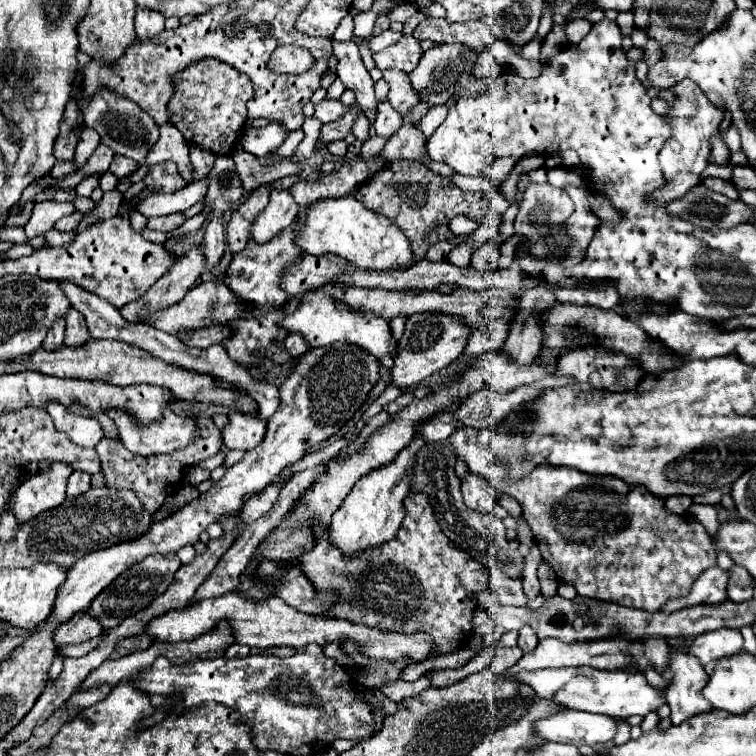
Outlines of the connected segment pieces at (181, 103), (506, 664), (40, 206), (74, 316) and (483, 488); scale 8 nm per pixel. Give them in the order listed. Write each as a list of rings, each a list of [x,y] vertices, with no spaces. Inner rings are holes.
[[[198,61],[196,65],[190,65],[188,69],[184,69],[180,77],[176,77],[176,93],[168,103],[168,117],[170,117],[168,121],[180,129],[180,133],[188,143],[202,145],[216,155],[230,155],[236,139],[242,133],[242,125],[246,117],[246,101],[250,97],[252,97],[252,83],[248,75],[236,73],[236,69],[220,61]]]
[[[520,647],[498,649],[498,653],[494,653],[494,659],[492,659],[492,663],[490,663],[490,669],[492,669],[494,673],[504,673],[504,671],[510,669],[520,657],[522,657],[522,649],[520,649]]]
[[[56,201],[36,203],[32,209],[32,215],[24,227],[26,235],[28,237],[44,235],[48,229],[54,227],[54,223],[58,219],[62,219],[64,215],[72,215],[74,211],[76,211],[76,207],[72,203],[56,203]]]
[[[74,307],[68,311],[68,317],[66,317],[66,339],[64,339],[64,345],[66,347],[82,347],[86,345],[88,341],[92,339],[88,327],[86,327],[86,321],[84,321],[84,315],[78,313]]]
[[[468,473],[462,481],[462,495],[464,495],[464,503],[478,513],[492,513],[502,521],[510,517],[510,513],[502,505],[498,505],[496,499],[492,499],[494,489],[482,477],[472,477],[472,473]]]

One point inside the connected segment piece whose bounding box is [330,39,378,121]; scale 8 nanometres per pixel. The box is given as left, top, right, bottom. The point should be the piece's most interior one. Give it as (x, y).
(351, 70)

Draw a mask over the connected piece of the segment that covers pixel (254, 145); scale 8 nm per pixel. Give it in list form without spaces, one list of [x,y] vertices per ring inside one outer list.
[[[272,121],[266,127],[260,127],[260,129],[254,129],[254,127],[248,129],[242,147],[246,151],[250,151],[252,155],[264,157],[264,155],[272,153],[274,149],[278,149],[284,143],[286,137],[288,137],[288,133],[286,133],[284,125],[278,123],[278,121]]]

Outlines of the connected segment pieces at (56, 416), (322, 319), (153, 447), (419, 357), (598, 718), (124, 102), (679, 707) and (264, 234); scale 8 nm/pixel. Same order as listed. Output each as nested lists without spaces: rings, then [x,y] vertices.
[[[48,405],[48,413],[54,419],[56,431],[66,433],[80,447],[92,449],[104,437],[102,429],[100,429],[100,423],[92,417],[74,415],[66,409],[60,409],[60,405]]]
[[[304,293],[300,309],[294,315],[286,315],[282,321],[282,327],[294,333],[302,333],[310,343],[310,347],[324,347],[336,341],[352,343],[366,349],[378,359],[388,353],[394,355],[396,351],[396,345],[392,343],[390,327],[386,321],[380,321],[380,317],[376,317],[374,313],[352,313],[348,305],[340,301],[332,301],[332,297],[316,297],[316,293]]]
[[[164,413],[164,421],[160,421],[160,425],[148,425],[148,429],[136,429],[136,425],[128,425],[124,417],[112,417],[112,421],[118,427],[118,437],[124,447],[142,457],[184,449],[200,437],[196,421],[176,413]]]
[[[418,313],[416,317],[408,317],[406,331],[398,341],[394,365],[390,367],[390,385],[396,385],[404,391],[408,387],[416,387],[432,373],[446,369],[462,355],[466,339],[468,329],[464,329],[464,323],[456,321],[456,317],[448,317],[442,313]]]
[[[570,709],[536,721],[534,733],[556,743],[594,747],[612,741],[614,735],[618,733],[618,725],[620,721],[614,717]]]
[[[100,89],[100,93],[90,99],[90,103],[82,101],[82,113],[84,123],[100,133],[102,143],[106,143],[114,153],[132,157],[138,163],[144,163],[148,151],[156,145],[160,135],[160,125],[156,125],[156,121],[144,109],[140,109],[134,101],[112,93],[110,89]]]
[[[688,647],[676,649],[672,655],[672,669],[668,671],[672,673],[672,683],[666,689],[666,697],[672,711],[670,721],[674,725],[680,725],[688,717],[712,709],[710,701],[702,695],[702,689],[708,683],[708,675],[696,657],[688,655]]]
[[[272,189],[268,207],[264,209],[264,213],[260,213],[260,217],[256,217],[252,239],[256,239],[256,243],[270,241],[296,219],[298,211],[300,207],[288,189]]]

